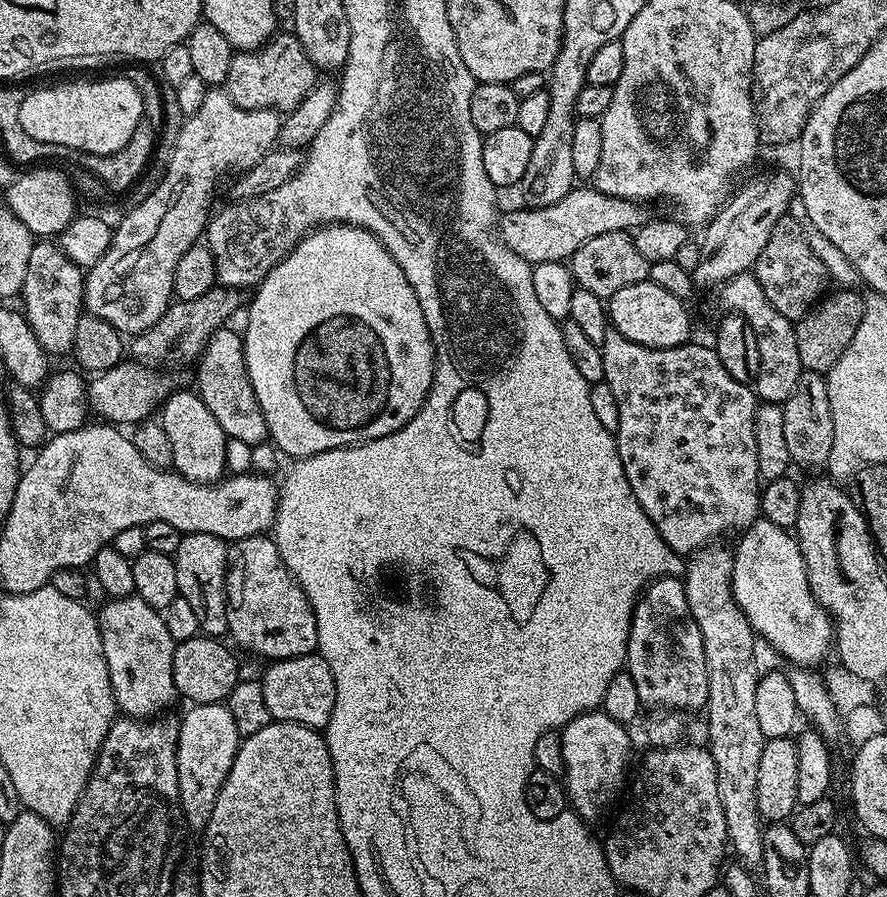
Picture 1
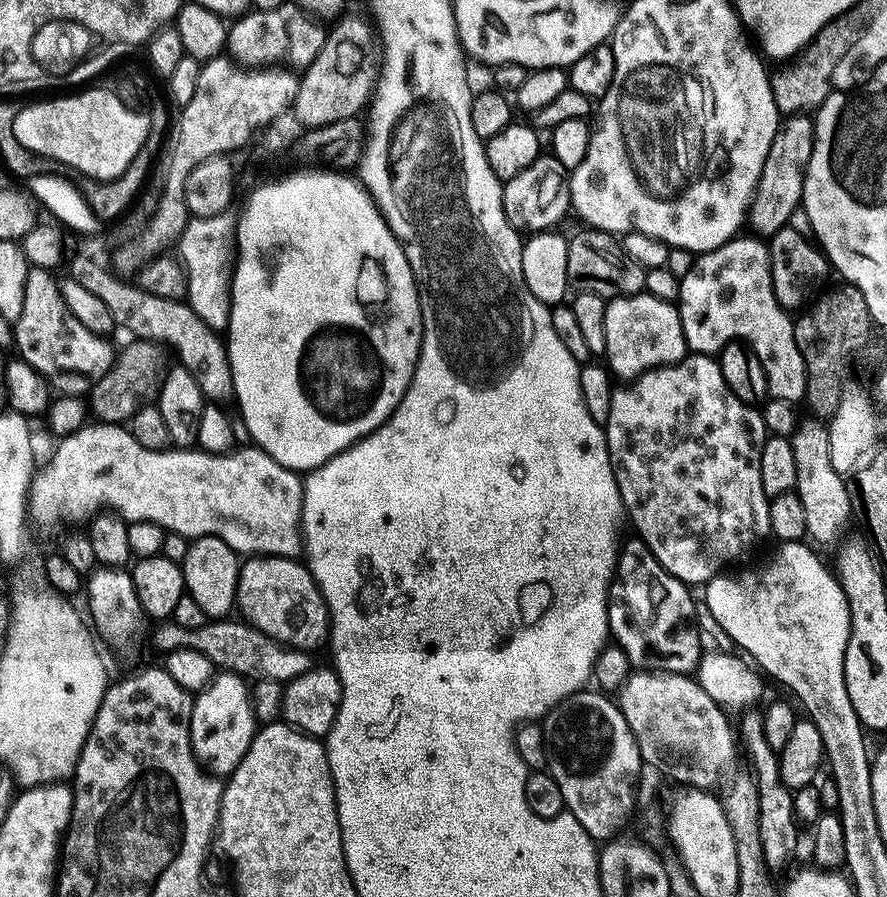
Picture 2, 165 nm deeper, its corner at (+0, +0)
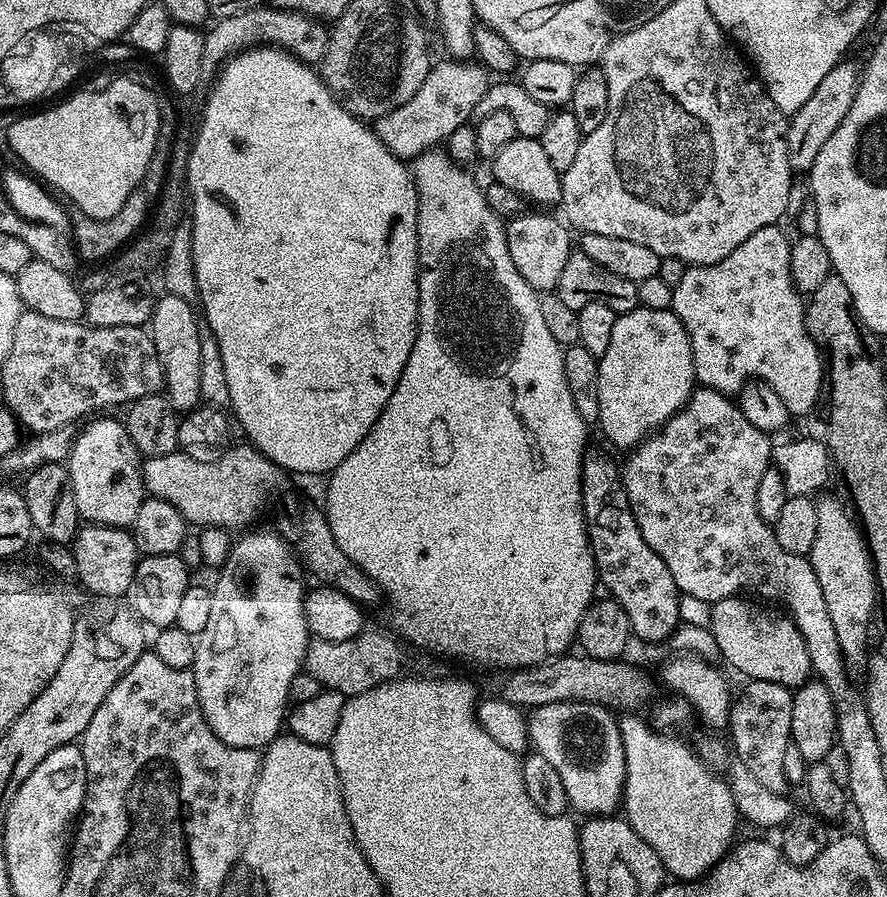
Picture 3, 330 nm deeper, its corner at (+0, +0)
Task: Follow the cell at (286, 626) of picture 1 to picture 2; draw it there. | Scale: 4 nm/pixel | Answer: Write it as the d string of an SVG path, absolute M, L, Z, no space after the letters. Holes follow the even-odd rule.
M253 556L240 565L236 603L241 617L291 648L313 650L330 640L330 613L307 563L290 556Z

